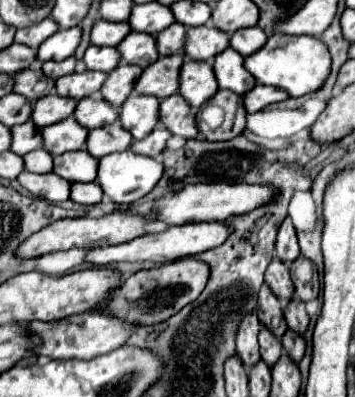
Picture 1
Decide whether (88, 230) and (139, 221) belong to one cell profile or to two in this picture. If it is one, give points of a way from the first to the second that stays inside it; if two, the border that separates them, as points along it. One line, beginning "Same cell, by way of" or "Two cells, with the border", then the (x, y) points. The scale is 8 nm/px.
Same cell, by way of (114, 231)

